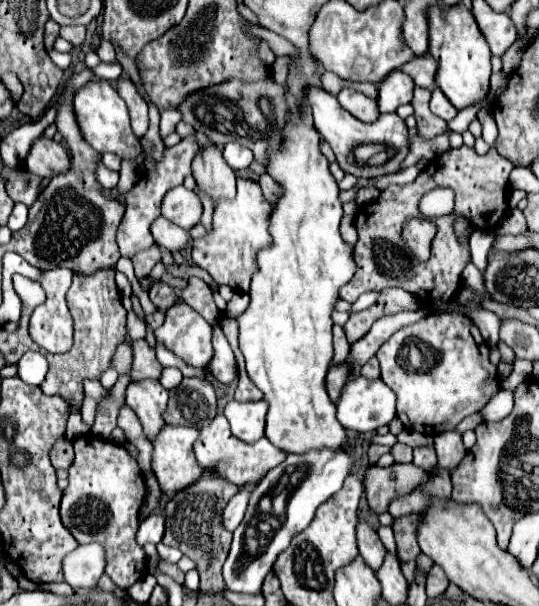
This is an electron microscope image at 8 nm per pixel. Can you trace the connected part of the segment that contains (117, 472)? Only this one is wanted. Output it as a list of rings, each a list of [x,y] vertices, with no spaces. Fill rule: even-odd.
[[[90,433],[74,439],[74,451],[76,459],[68,469],[70,485],[66,487],[60,505],[62,523],[80,545],[92,541],[100,543],[108,557],[104,573],[114,585],[128,589],[146,573],[146,553],[136,543],[138,513],[146,497],[142,471],[124,445],[116,445]]]

